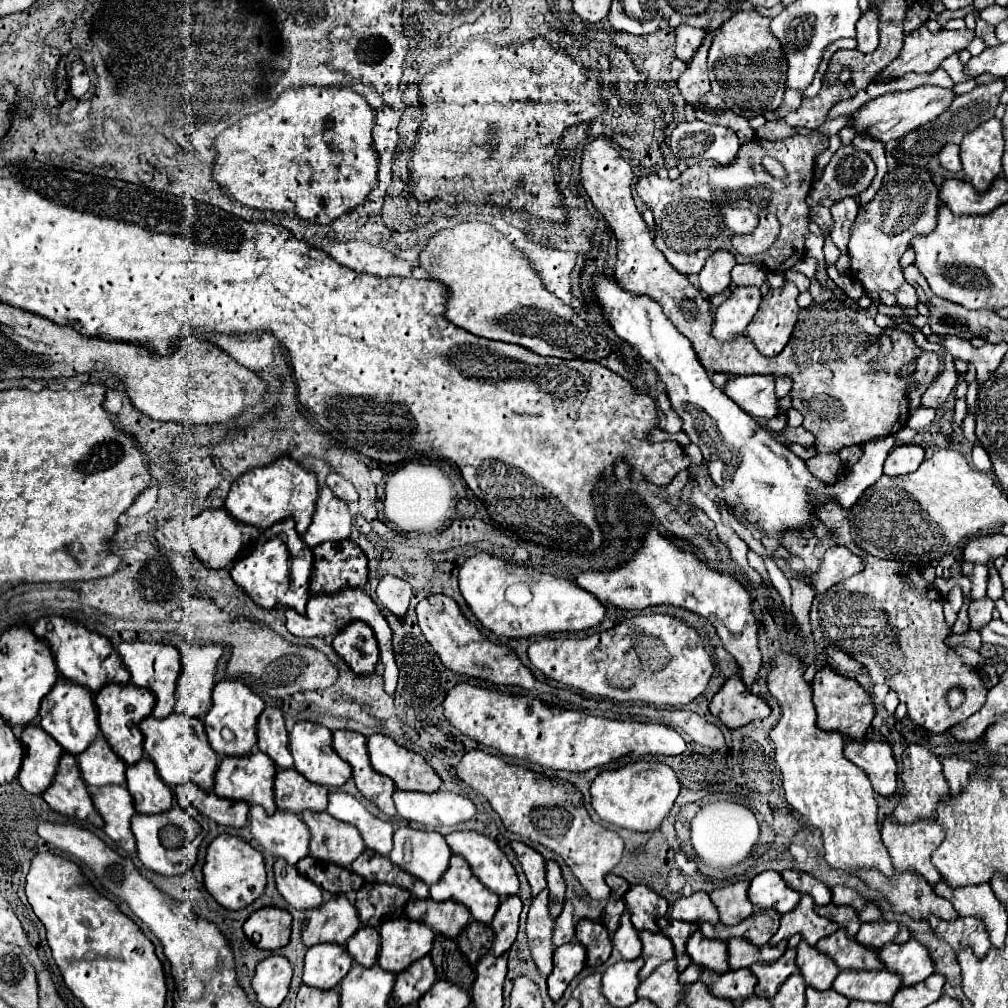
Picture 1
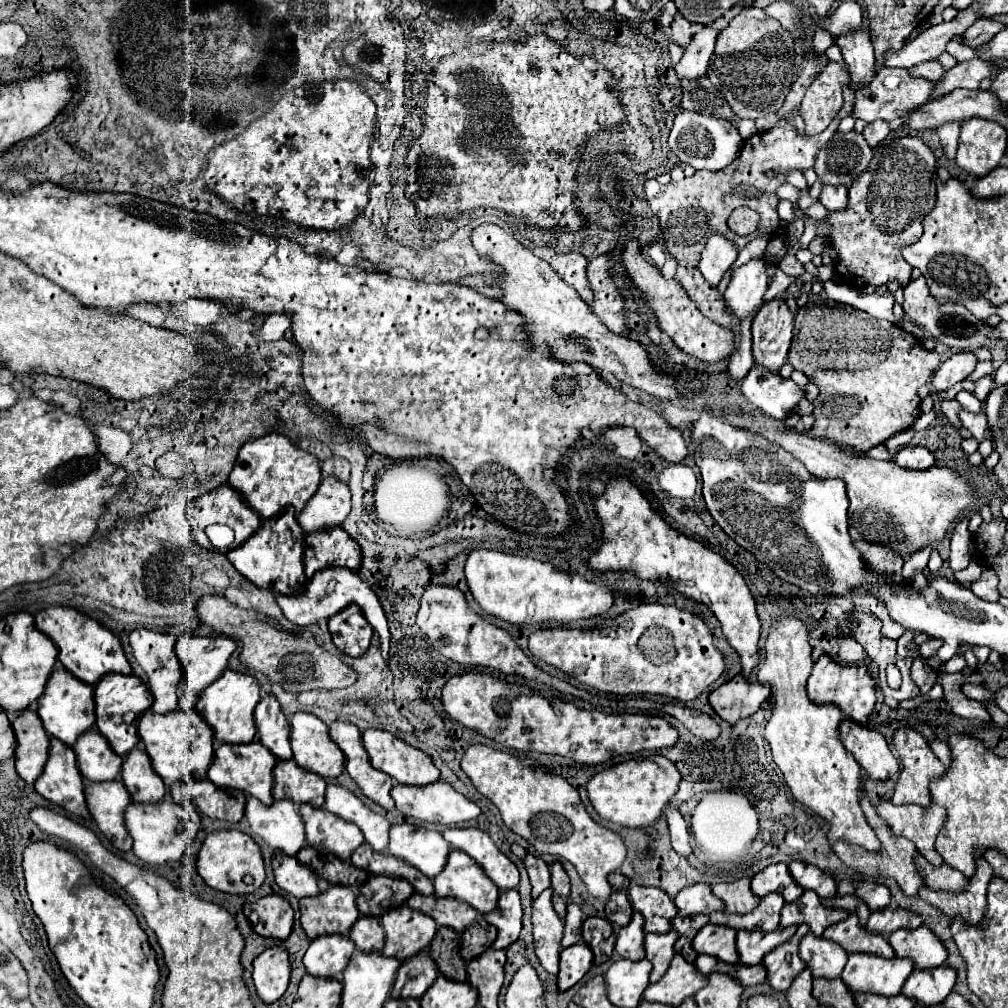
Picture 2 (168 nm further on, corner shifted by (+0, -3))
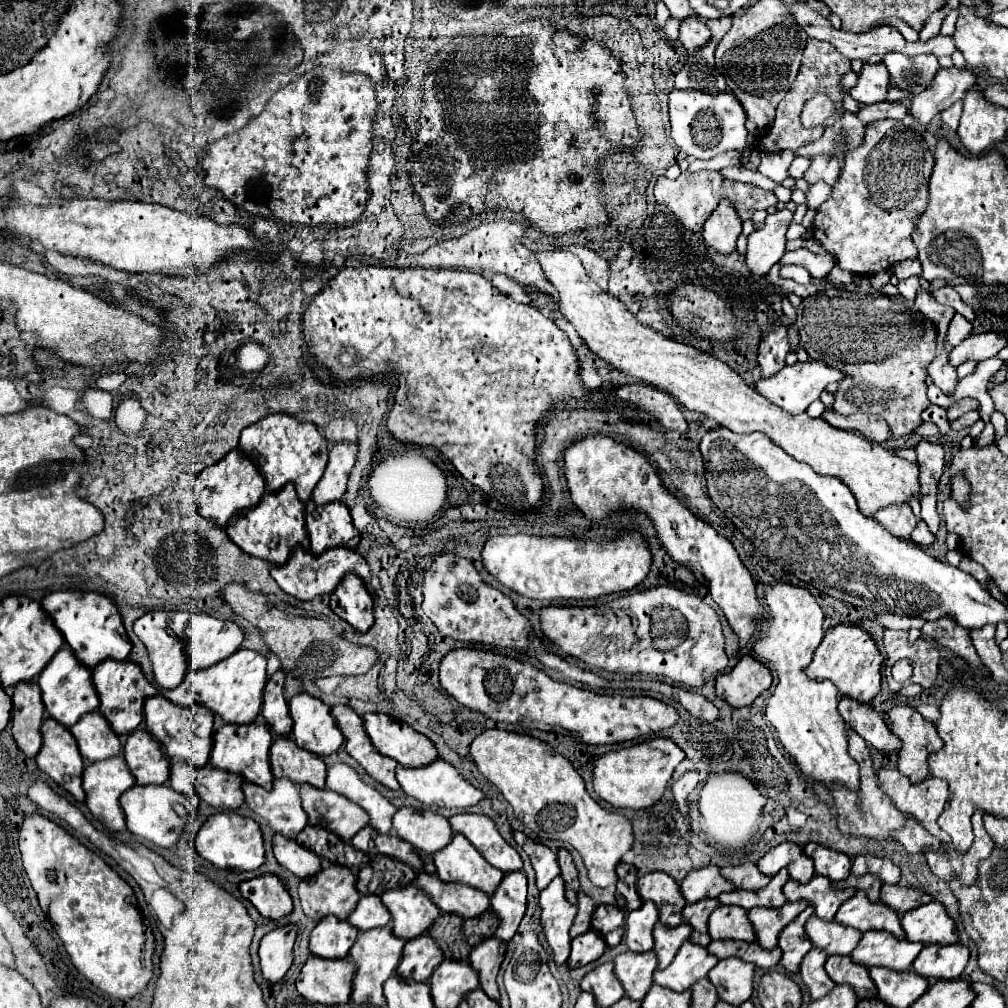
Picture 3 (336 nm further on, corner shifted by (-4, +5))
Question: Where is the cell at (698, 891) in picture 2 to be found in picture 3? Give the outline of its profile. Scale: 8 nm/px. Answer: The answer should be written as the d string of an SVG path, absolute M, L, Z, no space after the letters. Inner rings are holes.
M705 866L701 870L691 870L681 882L681 894L685 900L699 902L705 898L717 898L723 892L731 892L735 886L721 878L717 866Z

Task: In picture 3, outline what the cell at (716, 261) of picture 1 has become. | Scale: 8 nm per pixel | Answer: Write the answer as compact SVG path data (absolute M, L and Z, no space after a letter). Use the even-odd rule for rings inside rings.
M721 200L717 210L703 224L703 240L715 252L729 256L735 252L735 240L741 234L741 218L729 200Z

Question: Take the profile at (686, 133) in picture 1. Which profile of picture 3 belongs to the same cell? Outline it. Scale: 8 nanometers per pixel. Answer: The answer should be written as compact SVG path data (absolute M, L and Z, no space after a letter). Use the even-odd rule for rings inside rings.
M673 90L669 94L669 116L671 116L671 136L675 144L691 158L711 160L717 154L729 150L747 150L747 130L745 130L745 112L737 98L729 92L709 96L703 92L691 90Z

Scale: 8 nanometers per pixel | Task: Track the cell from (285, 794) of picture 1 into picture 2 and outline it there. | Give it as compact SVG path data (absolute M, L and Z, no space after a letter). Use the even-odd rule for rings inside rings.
M279 760L273 768L273 798L279 800L279 798L289 798L297 804L311 804L311 806L323 806L323 800L325 800L325 780L319 776L319 774L313 774L301 766L297 766L293 760Z

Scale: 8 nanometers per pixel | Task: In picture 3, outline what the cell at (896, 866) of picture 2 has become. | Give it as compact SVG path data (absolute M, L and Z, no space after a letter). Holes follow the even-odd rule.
M849 732L849 754L857 760L859 764L859 772L861 772L861 794L853 794L849 790L845 790L843 786L835 786L833 788L833 798L835 798L835 808L837 808L837 824L839 830L843 834L851 834L851 836L863 836L863 838L871 838L871 840L889 840L891 832L901 830L901 826L905 826L905 816L891 804L891 800L881 792L879 788L879 780L873 772L871 766L871 756L869 756L869 746L863 738L859 738L859 734ZM861 800L861 810L857 808L857 802Z

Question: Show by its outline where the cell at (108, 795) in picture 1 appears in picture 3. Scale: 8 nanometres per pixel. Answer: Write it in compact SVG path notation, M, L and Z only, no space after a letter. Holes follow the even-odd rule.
M121 754L109 758L105 762L93 762L83 772L83 790L87 794L87 800L85 800L87 808L91 810L93 818L97 818L111 832L123 832L123 830L127 830L127 826L125 826L125 814L123 814L123 808L119 806L119 798L121 798L123 792L127 792L133 786L135 786L135 778L129 772L127 762L123 760Z

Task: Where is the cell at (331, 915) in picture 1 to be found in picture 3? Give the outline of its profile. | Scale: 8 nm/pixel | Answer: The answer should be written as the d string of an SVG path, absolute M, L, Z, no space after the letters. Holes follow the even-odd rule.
M329 866L299 884L299 898L305 916L313 920L323 920L325 916L335 916L347 920L359 902L359 892L355 888L355 876L347 866Z

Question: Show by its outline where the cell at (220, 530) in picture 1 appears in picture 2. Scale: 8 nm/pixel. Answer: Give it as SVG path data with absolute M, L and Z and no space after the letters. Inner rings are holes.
M225 482L225 484L221 484L219 488L215 488L215 490L203 494L203 496L199 496L199 498L193 502L193 506L191 506L191 510L189 510L189 524L191 524L191 530L193 530L195 540L197 540L203 548L211 550L211 544L209 544L207 536L205 536L205 528L207 528L209 524L227 524L229 528L233 528L233 532L235 532L235 542L231 544L231 548L235 548L235 546L243 544L243 542L259 528L261 518L259 518L259 514L257 514L255 510L251 510L251 506L247 506L247 504L243 502L243 496Z

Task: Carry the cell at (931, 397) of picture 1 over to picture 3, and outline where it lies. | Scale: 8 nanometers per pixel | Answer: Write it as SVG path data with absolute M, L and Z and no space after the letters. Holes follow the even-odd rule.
M981 332L981 334L971 334L967 336L959 346L955 346L949 354L949 364L951 366L961 366L963 362L981 362L991 356L995 356L1007 342L997 334L997 332Z

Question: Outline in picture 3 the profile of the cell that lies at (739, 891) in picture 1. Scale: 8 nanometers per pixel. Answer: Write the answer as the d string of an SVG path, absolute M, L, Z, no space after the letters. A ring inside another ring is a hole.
M741 864L741 866L725 866L721 868L721 876L725 876L725 880L733 882L735 888L741 890L761 890L769 884L769 876L761 874L759 868L755 864Z

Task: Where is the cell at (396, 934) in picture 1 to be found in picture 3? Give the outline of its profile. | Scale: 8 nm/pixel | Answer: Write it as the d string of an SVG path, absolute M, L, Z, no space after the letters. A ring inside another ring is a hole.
M415 886L387 890L381 900L391 912L393 934L403 940L421 936L439 918L439 908Z

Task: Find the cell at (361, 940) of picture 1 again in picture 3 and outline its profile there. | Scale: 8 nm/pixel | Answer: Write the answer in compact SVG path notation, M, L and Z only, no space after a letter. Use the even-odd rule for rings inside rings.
M361 896L357 908L349 916L349 922L361 932L371 928L383 928L387 926L389 920L391 920L389 910L383 906L379 896Z

